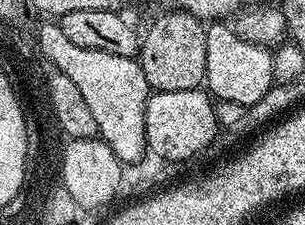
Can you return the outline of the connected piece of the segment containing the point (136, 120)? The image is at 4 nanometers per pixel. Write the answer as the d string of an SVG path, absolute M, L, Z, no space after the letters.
M40 23L38 51L42 59L53 63L58 75L73 78L77 90L85 97L98 126L98 139L106 142L124 165L135 163L149 151L145 134L145 110L153 89L141 70L138 59L121 54L105 54L105 50L89 50L69 42L58 23Z

